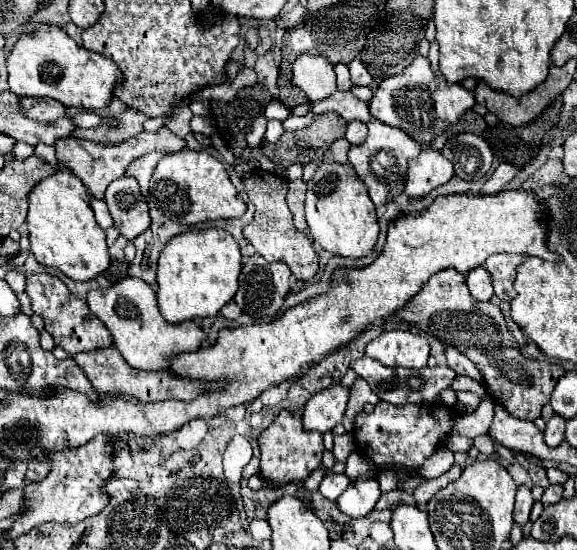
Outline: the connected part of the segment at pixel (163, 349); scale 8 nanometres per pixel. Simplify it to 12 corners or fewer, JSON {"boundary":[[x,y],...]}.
{"boundary":[[137,277],[95,289],[87,305],[135,369],[163,371],[207,339],[167,323]]}

